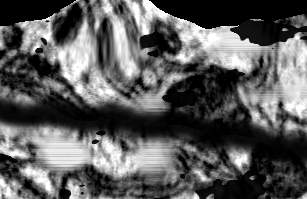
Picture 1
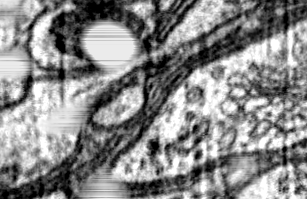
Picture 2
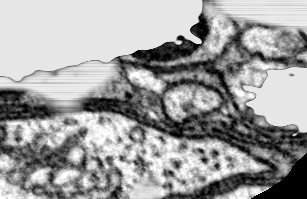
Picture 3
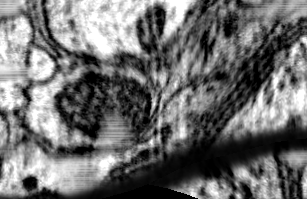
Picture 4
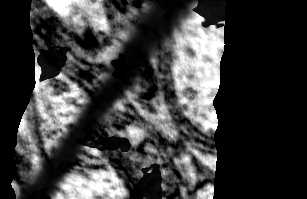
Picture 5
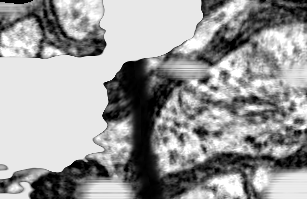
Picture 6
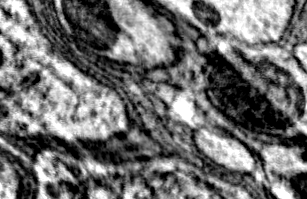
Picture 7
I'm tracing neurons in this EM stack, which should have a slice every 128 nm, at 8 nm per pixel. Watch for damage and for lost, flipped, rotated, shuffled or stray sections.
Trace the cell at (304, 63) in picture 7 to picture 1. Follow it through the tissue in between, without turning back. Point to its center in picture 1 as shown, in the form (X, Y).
(269, 108)

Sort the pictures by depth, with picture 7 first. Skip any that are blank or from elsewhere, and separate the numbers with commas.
7, 4, 6, 1, 2, 3, 5

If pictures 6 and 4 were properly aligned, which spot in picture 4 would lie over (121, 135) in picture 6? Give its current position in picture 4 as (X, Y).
(106, 161)

